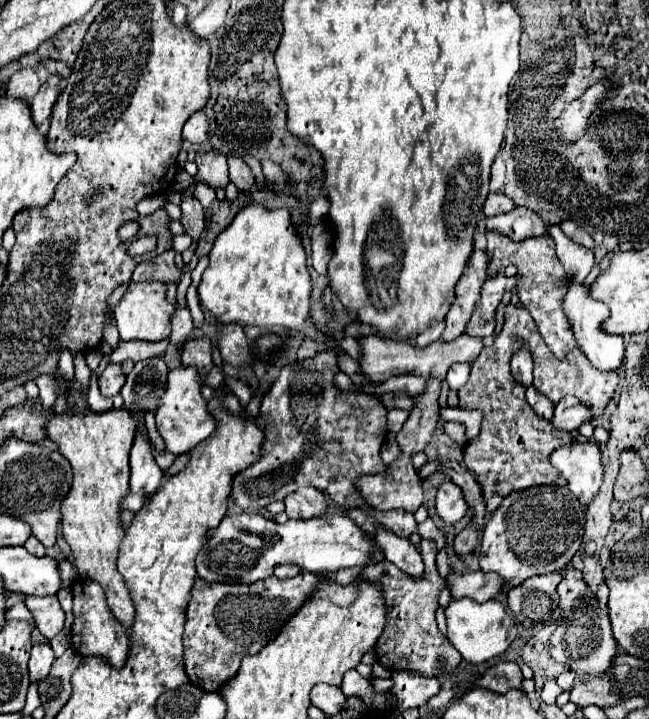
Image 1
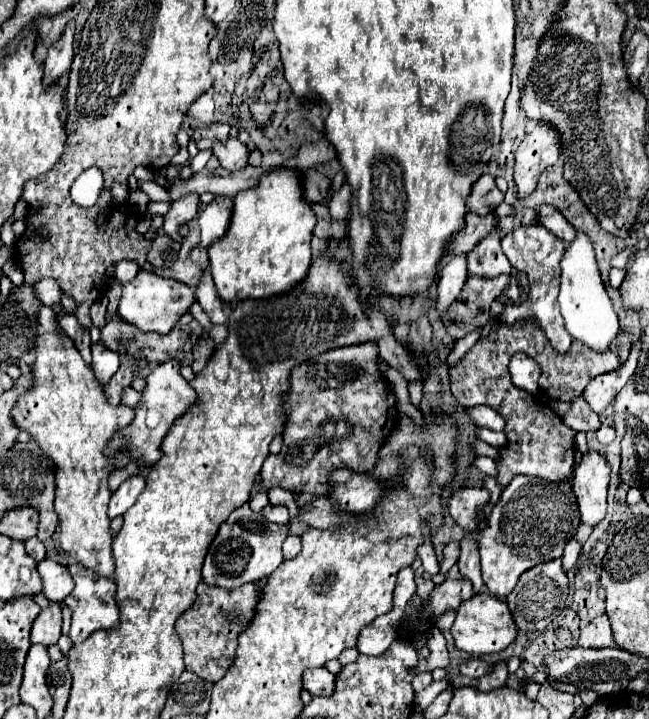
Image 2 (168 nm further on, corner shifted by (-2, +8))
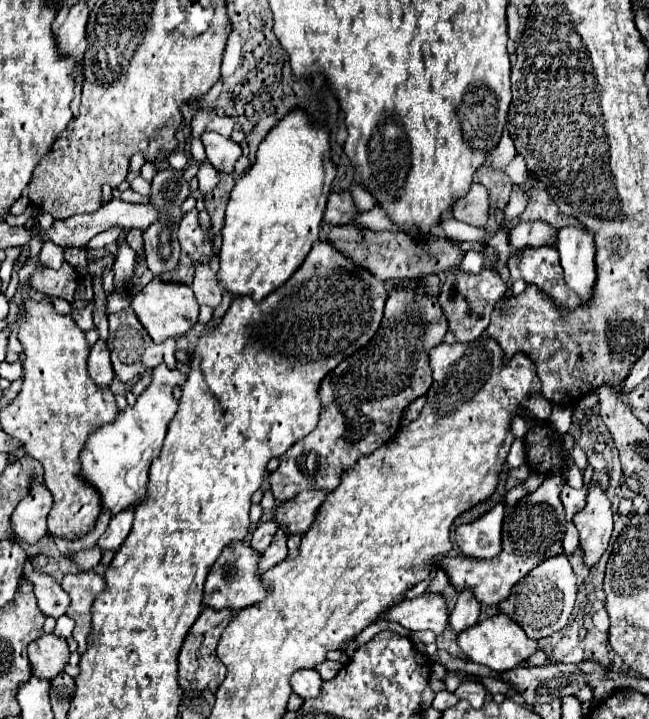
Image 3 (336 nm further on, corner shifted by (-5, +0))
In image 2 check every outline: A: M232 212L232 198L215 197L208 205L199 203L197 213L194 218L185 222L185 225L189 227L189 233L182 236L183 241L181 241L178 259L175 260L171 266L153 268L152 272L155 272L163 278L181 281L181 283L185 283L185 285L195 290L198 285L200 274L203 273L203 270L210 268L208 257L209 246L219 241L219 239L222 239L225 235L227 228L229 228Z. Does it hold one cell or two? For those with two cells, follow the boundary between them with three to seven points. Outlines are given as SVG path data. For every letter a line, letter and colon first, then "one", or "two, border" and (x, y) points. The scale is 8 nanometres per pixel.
A: one

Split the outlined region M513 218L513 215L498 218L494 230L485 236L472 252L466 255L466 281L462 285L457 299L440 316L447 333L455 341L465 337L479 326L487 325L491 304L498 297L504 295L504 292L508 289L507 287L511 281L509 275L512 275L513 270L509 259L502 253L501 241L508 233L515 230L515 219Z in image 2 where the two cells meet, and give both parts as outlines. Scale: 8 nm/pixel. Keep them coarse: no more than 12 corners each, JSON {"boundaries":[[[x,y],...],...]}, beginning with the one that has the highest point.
{"boundaries":[[[513,215],[466,255],[467,275],[512,275],[501,241],[515,230]],[[505,274],[467,275],[457,299],[440,316],[457,341],[487,325],[504,295]]]}

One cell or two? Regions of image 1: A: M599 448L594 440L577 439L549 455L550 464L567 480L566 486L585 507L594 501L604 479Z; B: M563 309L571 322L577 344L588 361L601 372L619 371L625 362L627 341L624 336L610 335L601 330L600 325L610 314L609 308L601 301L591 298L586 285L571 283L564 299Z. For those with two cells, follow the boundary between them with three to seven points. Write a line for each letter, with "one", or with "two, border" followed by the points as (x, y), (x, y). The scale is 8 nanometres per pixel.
A: one
B: one

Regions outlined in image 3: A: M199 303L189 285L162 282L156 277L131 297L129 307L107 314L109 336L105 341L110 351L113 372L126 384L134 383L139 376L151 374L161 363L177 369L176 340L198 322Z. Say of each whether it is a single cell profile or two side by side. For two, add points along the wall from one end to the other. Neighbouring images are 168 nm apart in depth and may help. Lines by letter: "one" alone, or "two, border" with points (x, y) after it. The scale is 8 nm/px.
A: two, border (129, 307), (143, 329), (156, 343), (170, 337), (176, 339)

